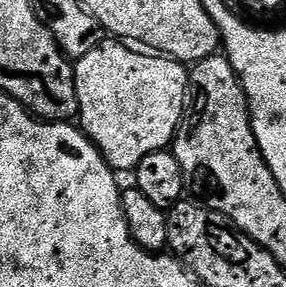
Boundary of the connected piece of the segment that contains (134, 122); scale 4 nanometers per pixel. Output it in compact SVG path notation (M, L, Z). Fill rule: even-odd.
M103 40L96 48L92 48L92 52L77 59L73 68L81 129L102 150L115 171L137 171L144 156L167 149L173 143L180 130L178 125L182 122L182 113L186 110L186 90L191 89L190 75L183 63L157 52L131 48L122 40Z

